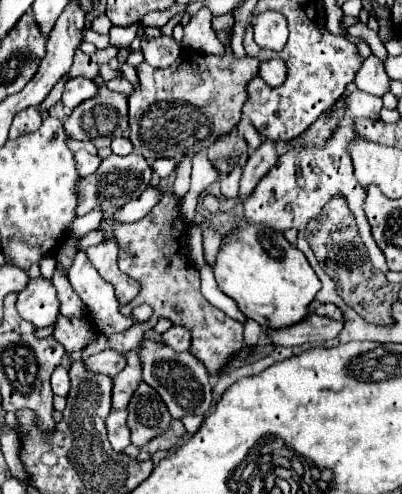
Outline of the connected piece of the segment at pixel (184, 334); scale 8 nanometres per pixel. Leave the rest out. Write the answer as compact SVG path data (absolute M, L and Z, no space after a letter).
M171 326L167 332L161 334L161 338L163 338L163 342L165 342L167 346L171 346L175 352L185 352L185 350L189 350L189 346L191 346L191 334L189 334L189 330L183 328L183 326Z

